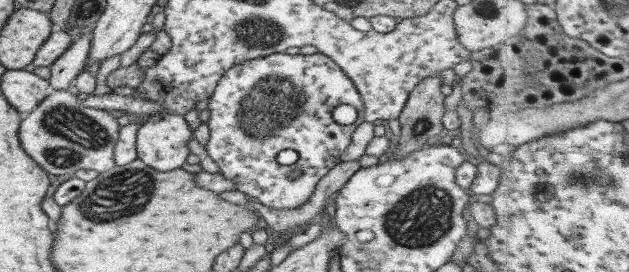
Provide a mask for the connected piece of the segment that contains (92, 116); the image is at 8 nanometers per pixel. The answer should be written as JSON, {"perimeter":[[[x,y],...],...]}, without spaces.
{"perimeter":[[[51,90],[39,106],[23,115],[18,135],[23,151],[45,172],[63,176],[81,169],[111,170],[116,165],[113,148],[120,128],[111,112],[83,106],[82,96],[74,90]]]}

